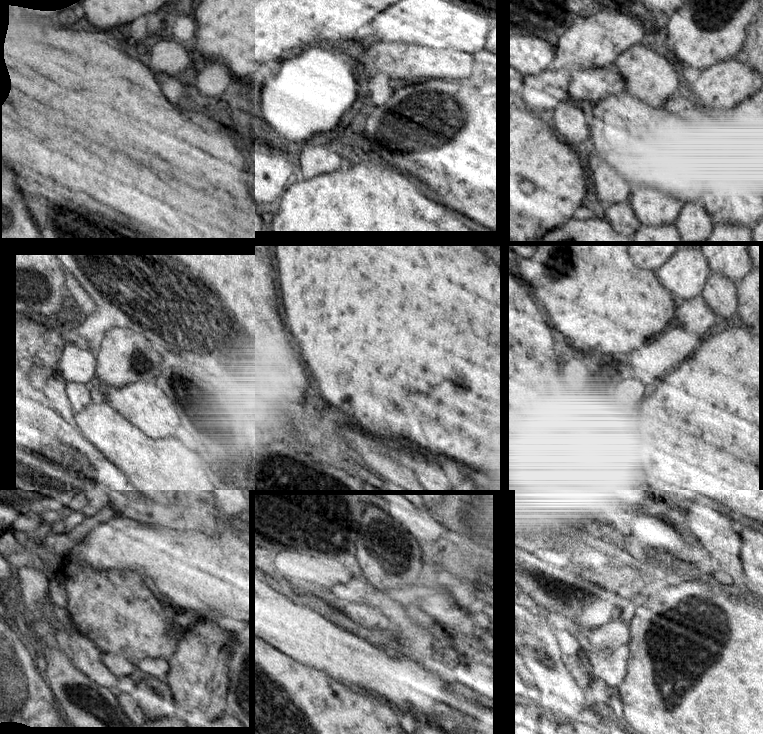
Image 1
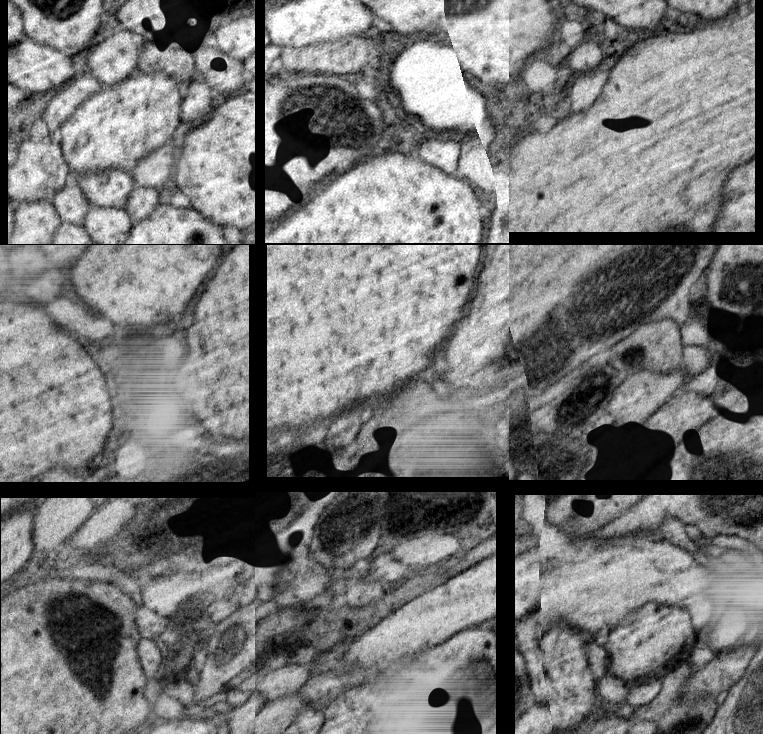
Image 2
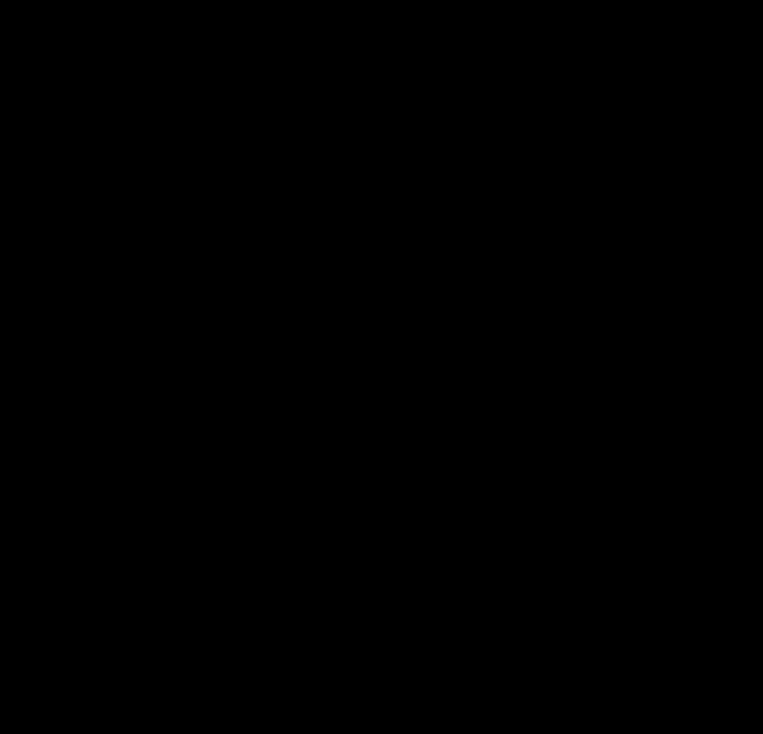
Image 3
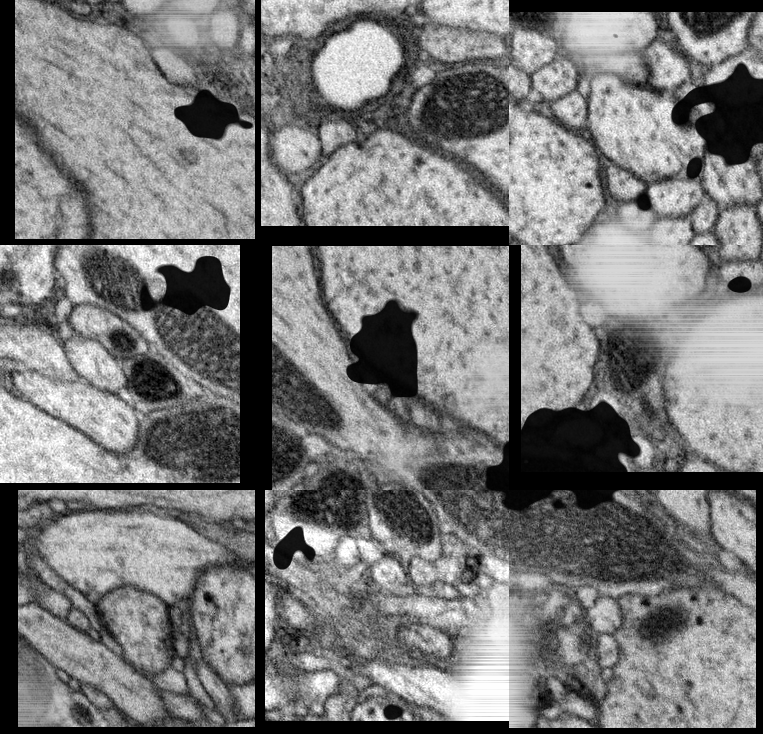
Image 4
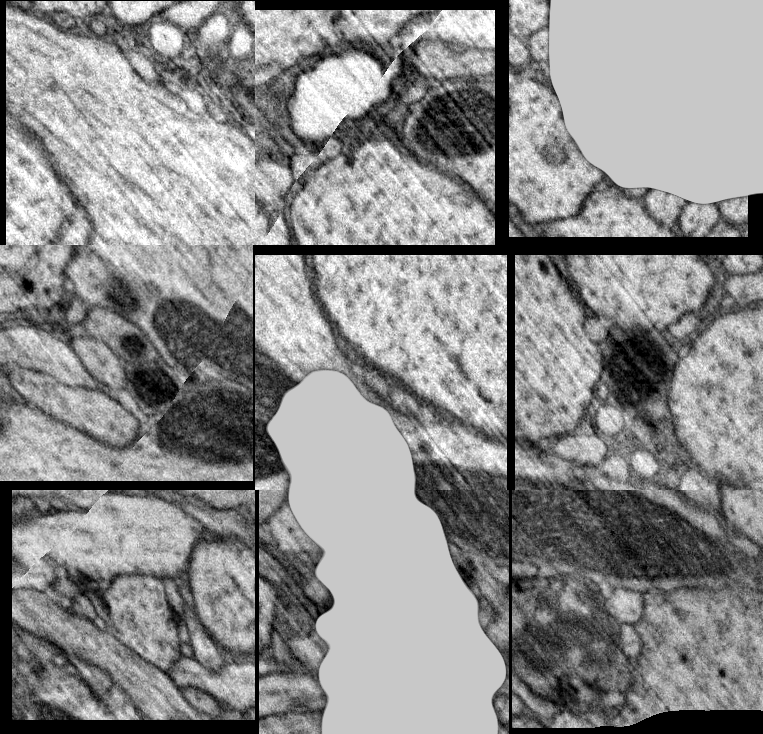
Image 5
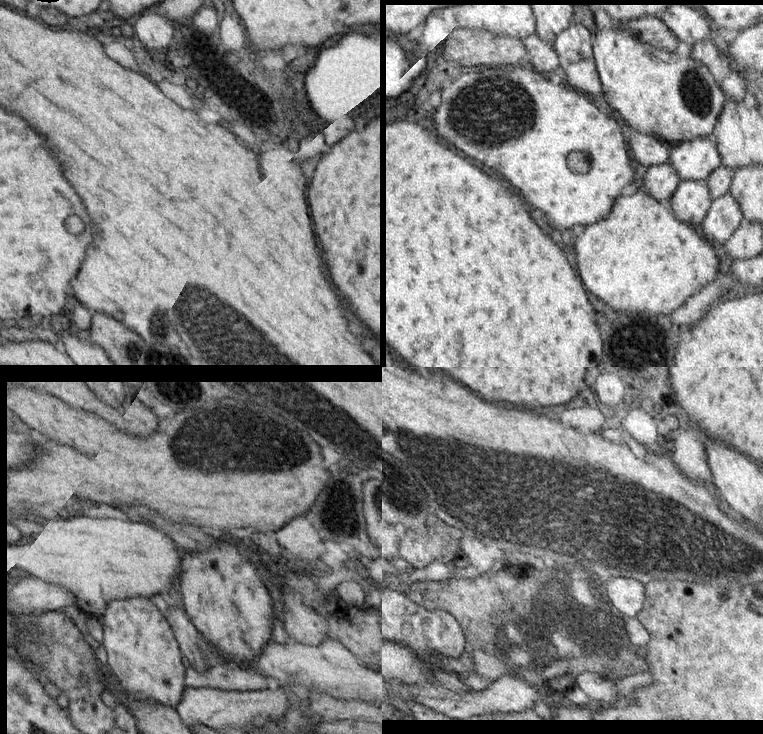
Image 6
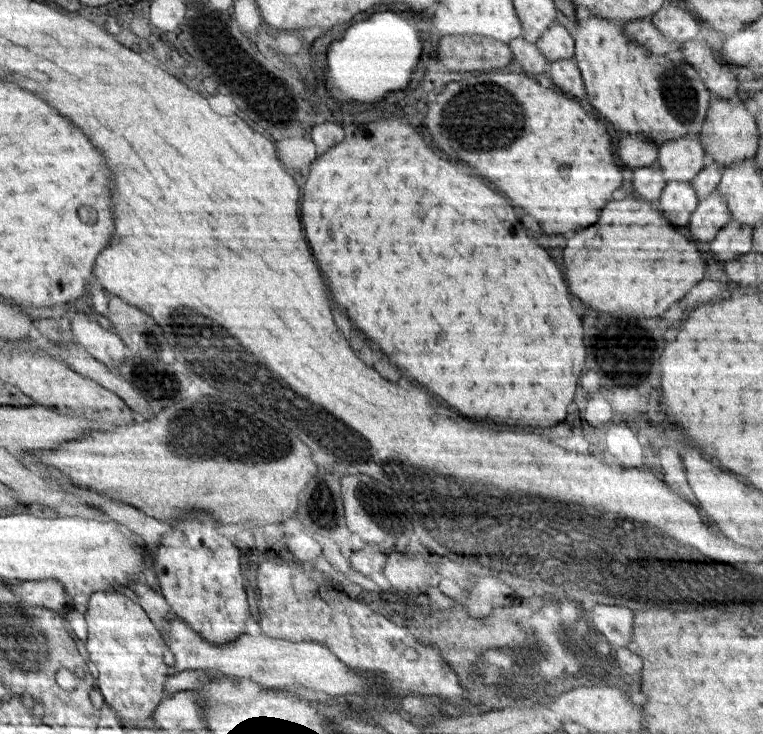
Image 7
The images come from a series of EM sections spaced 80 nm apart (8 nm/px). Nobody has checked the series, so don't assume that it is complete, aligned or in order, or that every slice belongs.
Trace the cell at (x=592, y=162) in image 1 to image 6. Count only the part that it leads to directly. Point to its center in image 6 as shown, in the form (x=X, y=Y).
(x=648, y=149)

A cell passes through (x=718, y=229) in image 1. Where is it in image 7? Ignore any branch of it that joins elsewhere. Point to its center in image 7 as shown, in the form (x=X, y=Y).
(x=750, y=200)

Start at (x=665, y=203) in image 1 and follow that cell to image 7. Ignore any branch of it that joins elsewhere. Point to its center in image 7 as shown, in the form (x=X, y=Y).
(x=681, y=160)

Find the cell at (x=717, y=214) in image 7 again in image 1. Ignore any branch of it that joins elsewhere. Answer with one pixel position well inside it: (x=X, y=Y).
(x=685, y=274)

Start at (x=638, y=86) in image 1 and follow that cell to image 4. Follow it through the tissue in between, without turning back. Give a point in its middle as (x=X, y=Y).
(x=667, y=70)

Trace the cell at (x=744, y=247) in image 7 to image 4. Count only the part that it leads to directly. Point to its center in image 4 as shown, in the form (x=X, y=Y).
(x=742, y=246)

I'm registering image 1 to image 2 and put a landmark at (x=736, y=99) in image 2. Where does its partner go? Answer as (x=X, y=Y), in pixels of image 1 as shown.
(x=20, y=92)

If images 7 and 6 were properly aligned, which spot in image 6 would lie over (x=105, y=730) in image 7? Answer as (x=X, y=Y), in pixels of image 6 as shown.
(x=122, y=731)

